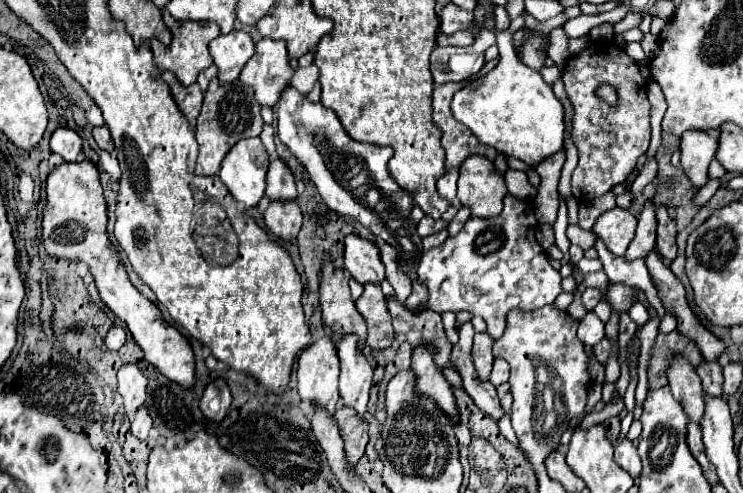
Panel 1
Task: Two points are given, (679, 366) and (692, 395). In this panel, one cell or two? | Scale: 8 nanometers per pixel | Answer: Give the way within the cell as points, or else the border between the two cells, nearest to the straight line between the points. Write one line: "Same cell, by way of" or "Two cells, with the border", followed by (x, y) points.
Same cell, by way of (684, 381)

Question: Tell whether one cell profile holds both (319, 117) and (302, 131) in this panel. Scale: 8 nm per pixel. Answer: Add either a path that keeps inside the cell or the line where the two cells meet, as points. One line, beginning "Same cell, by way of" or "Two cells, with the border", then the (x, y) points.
Same cell, by way of (311, 126)

